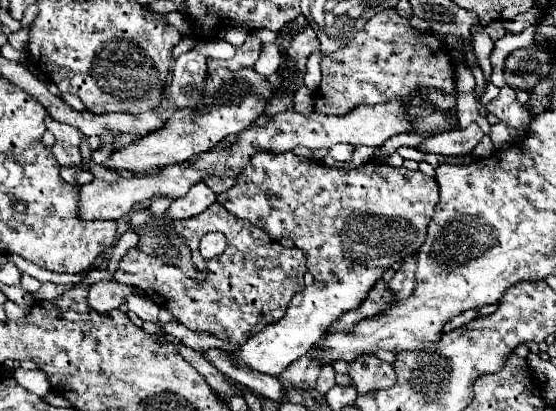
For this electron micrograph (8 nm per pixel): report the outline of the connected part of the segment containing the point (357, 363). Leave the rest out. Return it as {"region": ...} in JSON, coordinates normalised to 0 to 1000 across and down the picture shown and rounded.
{"region":[[[649,869],[638,873],[628,912],[635,922],[635,937],[646,956],[664,956],[674,946],[696,946],[710,932],[707,893],[678,869]]]}

